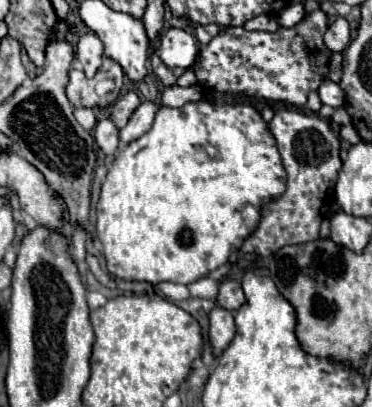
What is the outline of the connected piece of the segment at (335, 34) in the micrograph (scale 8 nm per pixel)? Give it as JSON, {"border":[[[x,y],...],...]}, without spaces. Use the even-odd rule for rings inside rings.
{"border":[[[336,18],[328,26],[328,32],[324,34],[324,44],[332,52],[344,52],[346,50],[346,46],[350,44],[350,28],[348,28],[346,18]]]}

